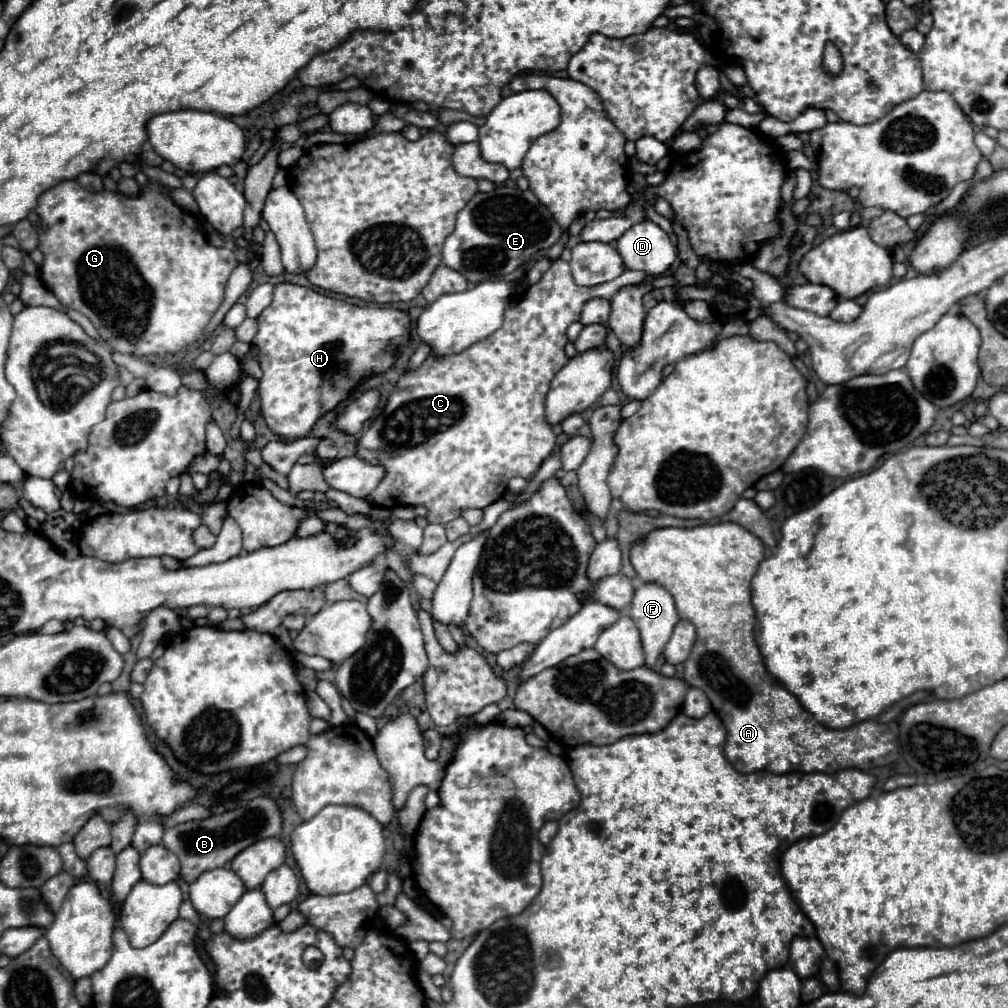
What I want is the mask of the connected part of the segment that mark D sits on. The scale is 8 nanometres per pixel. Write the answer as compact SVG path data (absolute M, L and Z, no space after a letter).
M648 219L632 225L616 241L616 249L628 269L646 271L652 277L666 273L676 259L676 247L668 233Z

